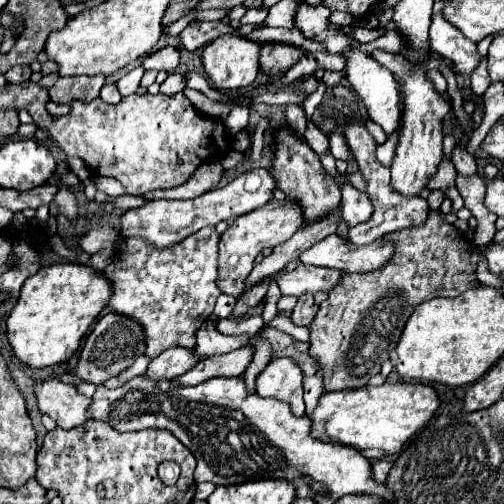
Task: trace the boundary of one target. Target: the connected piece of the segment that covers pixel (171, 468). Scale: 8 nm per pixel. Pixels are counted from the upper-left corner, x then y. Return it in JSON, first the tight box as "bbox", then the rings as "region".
{"bbox":[158,461,180,486],"region":[[[164,461],[158,467],[158,475],[166,486],[173,486],[180,476],[180,467],[172,461]]]}

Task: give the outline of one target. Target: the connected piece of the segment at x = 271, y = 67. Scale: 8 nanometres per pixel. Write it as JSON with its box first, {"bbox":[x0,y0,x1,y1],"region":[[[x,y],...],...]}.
{"bbox":[260,43,306,77],"region":[[[262,43],[260,45],[260,71],[268,77],[282,77],[304,55],[306,55],[304,49],[288,45],[288,43]]]}

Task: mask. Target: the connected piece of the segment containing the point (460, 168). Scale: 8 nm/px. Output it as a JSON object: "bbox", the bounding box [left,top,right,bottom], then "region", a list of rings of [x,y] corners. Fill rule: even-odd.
{"bbox":[451,143,477,176],"region":[[[455,143],[455,147],[451,156],[451,160],[455,165],[456,171],[464,176],[470,176],[477,173],[476,160],[473,159],[461,143]]]}

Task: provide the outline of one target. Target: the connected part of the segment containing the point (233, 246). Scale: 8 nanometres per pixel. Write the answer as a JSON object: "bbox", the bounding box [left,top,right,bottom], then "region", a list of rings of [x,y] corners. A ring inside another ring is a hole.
{"bbox":[216,199,302,297],"region":[[[276,199],[268,201],[268,205],[254,209],[242,217],[238,217],[220,237],[220,259],[218,259],[218,281],[216,285],[220,287],[222,293],[238,297],[240,293],[244,293],[244,277],[248,277],[248,273],[254,267],[256,257],[264,251],[264,249],[272,249],[278,243],[288,241],[296,229],[300,229],[302,225],[302,213],[300,207],[294,201],[284,201],[284,205],[280,205]]]}

